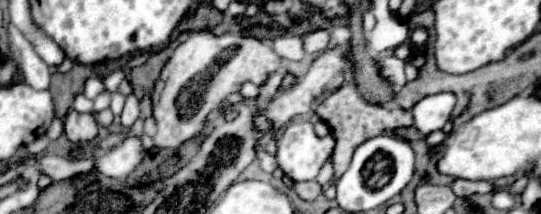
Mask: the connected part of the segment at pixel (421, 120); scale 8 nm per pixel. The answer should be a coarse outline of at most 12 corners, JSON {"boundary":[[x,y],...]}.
{"boundary":[[452,92],[426,96],[414,108],[414,126],[432,134],[450,120]]}

